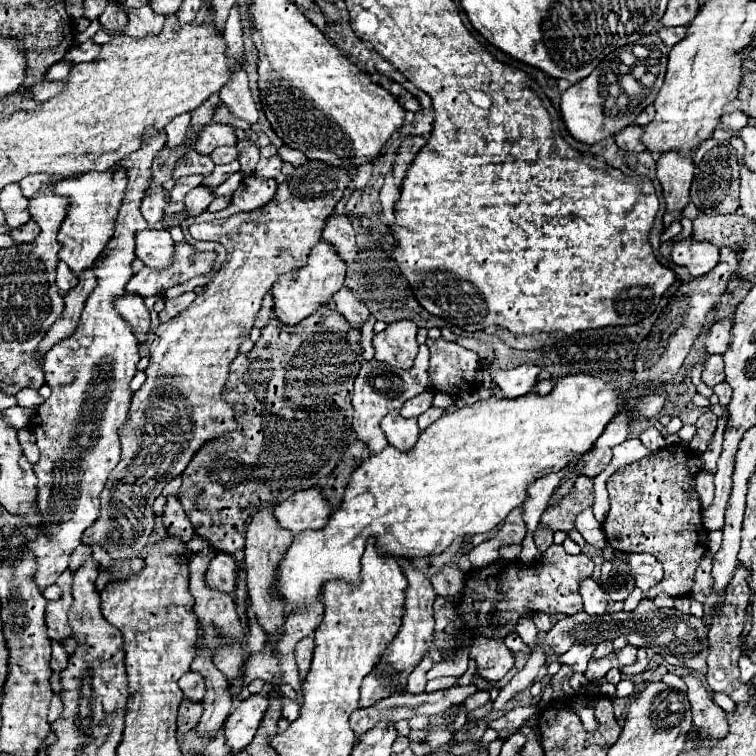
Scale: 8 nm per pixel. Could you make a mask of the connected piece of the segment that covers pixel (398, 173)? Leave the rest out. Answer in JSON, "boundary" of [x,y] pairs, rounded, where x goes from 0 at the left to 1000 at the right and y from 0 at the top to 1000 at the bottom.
{"boundary":[[[541,180],[533,185],[533,190],[525,198],[525,209],[520,217],[520,233],[522,233],[522,243],[525,249],[530,249],[530,241],[538,230],[538,222],[544,220],[546,209],[552,206],[552,201],[562,193],[562,183],[560,180]]]}

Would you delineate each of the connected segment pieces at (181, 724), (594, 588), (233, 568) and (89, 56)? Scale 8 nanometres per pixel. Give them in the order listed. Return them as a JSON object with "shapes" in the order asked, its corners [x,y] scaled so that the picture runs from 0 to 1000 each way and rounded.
{"shapes":[[[[245,923],[239,931],[237,931],[237,947],[234,947],[234,971],[245,971],[247,966],[258,963],[261,955],[266,952],[266,944],[271,939],[271,929],[255,929],[250,923]]],[[[774,765],[766,772],[766,783],[771,788],[771,799],[774,799],[771,807],[776,812],[798,812],[803,807],[803,788],[784,765]]],[[[287,730],[274,754],[274,772],[279,772],[279,778],[306,786],[313,775],[313,762],[316,762],[316,743],[311,743],[311,738],[306,738],[306,733],[300,730]]],[[[118,50],[115,56],[110,56],[110,58],[104,58],[104,61],[94,63],[94,66],[89,66],[89,71],[86,71],[83,79],[91,79],[91,82],[97,82],[97,85],[120,82],[120,79],[126,79],[126,77],[131,74],[131,69],[134,69],[134,61],[126,58],[126,56]]]]}

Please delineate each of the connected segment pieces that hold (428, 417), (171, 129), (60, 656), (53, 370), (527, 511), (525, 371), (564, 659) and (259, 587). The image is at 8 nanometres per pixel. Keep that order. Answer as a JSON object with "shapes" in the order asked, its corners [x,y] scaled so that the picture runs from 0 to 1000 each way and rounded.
{"shapes":[[[[570,537],[565,545],[560,545],[560,548],[554,550],[554,569],[562,569],[562,566],[565,566],[567,561],[573,561],[583,548],[586,548],[586,542],[583,542],[583,540]]],[[[245,148],[245,151],[237,151],[226,159],[226,164],[218,169],[218,177],[221,177],[221,188],[226,188],[226,193],[231,188],[237,188],[237,183],[242,183],[242,177],[247,177],[247,169],[250,169],[250,159],[253,159],[253,151]]],[[[70,847],[70,868],[67,868],[67,886],[70,889],[81,889],[91,876],[91,865],[86,862],[86,857],[81,854],[81,849]]],[[[194,177],[194,188],[189,188],[189,193],[179,204],[171,204],[168,209],[160,212],[163,222],[168,225],[171,241],[168,241],[147,323],[136,333],[139,344],[131,347],[128,360],[126,360],[131,368],[131,376],[123,384],[123,389],[115,394],[112,407],[107,413],[104,431],[99,434],[99,439],[91,447],[75,452],[60,468],[60,481],[57,481],[60,505],[67,511],[70,519],[57,532],[57,537],[52,537],[49,553],[46,553],[46,566],[44,566],[44,574],[49,579],[49,590],[54,598],[54,606],[44,616],[44,624],[49,630],[49,648],[52,648],[49,651],[49,675],[52,675],[52,683],[57,685],[57,706],[52,706],[49,714],[36,720],[36,722],[41,722],[41,728],[46,728],[46,735],[49,735],[46,770],[54,780],[65,772],[73,772],[78,759],[91,749],[91,733],[107,717],[110,704],[131,685],[131,656],[139,646],[139,638],[142,638],[147,622],[157,611],[157,601],[160,601],[157,566],[171,556],[171,540],[173,540],[173,526],[176,526],[171,505],[181,492],[184,452],[176,444],[171,429],[165,429],[163,421],[152,413],[147,399],[152,397],[152,392],[165,389],[165,376],[171,373],[171,368],[176,362],[173,347],[179,344],[179,333],[176,333],[179,331],[179,317],[176,317],[179,307],[190,303],[216,303],[216,291],[200,298],[184,279],[187,262],[192,259],[192,249],[200,246],[200,228],[197,228],[200,214],[202,214],[208,198],[213,198],[216,188],[218,188],[218,177],[205,177],[205,180]]],[[[747,616],[747,619],[742,619],[739,624],[716,630],[716,632],[710,632],[710,635],[697,646],[697,659],[694,659],[694,664],[689,667],[689,669],[692,669],[692,688],[694,688],[694,693],[697,693],[697,706],[705,709],[705,704],[710,701],[713,685],[716,685],[716,680],[724,675],[726,659],[729,659],[729,653],[731,653],[734,643],[742,638],[742,632],[745,632],[753,622],[755,622],[755,616]]],[[[647,481],[644,489],[647,489],[652,505],[657,505],[663,511],[668,526],[687,526],[692,521],[700,521],[702,513],[708,511],[710,495],[713,495],[713,487],[705,481],[692,481],[692,484],[676,487],[676,489],[665,489],[665,487],[657,487],[655,481]]],[[[761,852],[753,862],[747,862],[745,868],[739,868],[739,876],[742,878],[753,878],[761,889],[774,889],[776,886],[776,878],[782,873],[782,865],[784,865],[787,854],[779,852]]],[[[348,669],[327,696],[327,720],[324,720],[324,757],[327,757],[327,780],[329,780],[329,810],[335,810],[348,828],[351,836],[356,836],[356,847],[364,847],[364,841],[372,836],[372,828],[377,823],[374,807],[364,802],[364,791],[358,791],[358,759],[364,759],[364,749],[369,746],[369,738],[374,738],[374,728],[385,720],[388,706],[369,696],[361,669]]]]}

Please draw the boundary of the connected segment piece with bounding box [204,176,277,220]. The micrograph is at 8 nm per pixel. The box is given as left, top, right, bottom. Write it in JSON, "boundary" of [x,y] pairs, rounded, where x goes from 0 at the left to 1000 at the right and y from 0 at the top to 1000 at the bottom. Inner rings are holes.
{"boundary":[[[324,233],[319,238],[316,249],[311,251],[308,262],[306,262],[306,270],[290,280],[270,280],[270,288],[272,287],[271,291],[295,290],[311,282],[331,280],[337,275],[343,275],[343,272],[356,270],[361,265],[361,259],[364,259],[364,251],[366,251],[364,238],[340,235],[340,233]]]}

